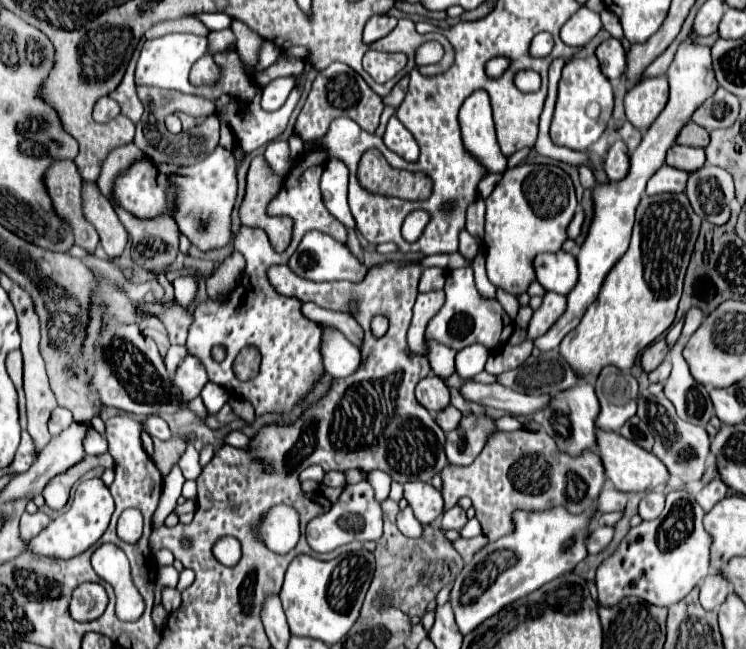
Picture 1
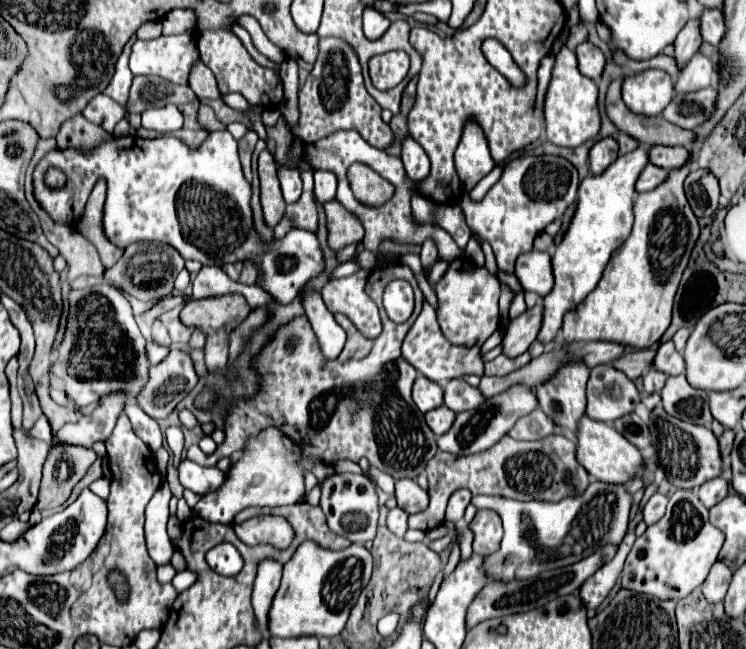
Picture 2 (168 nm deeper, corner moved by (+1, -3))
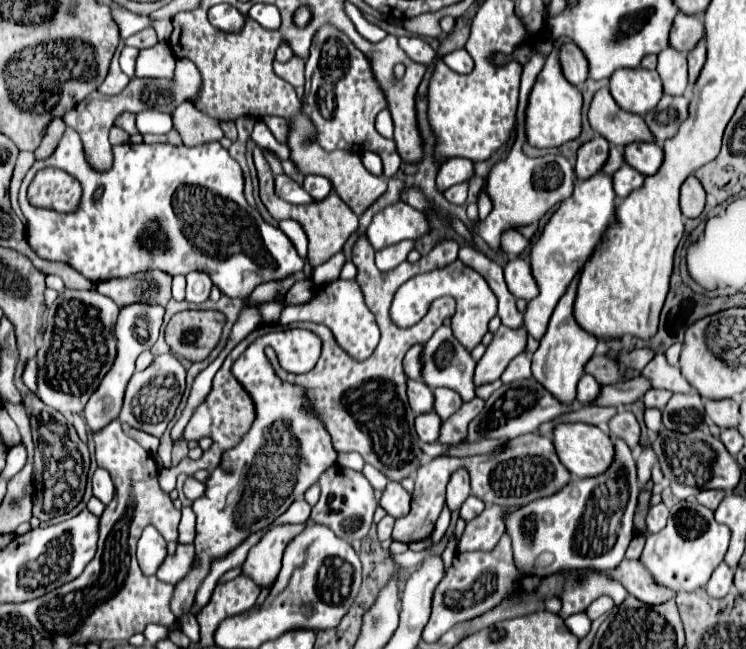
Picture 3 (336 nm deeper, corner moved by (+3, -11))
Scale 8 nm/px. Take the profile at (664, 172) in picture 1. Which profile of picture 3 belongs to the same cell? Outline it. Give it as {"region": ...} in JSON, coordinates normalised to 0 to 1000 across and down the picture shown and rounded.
{"region":[[[835,253],[835,259],[822,268],[822,290],[824,290],[830,308],[835,308],[846,296],[857,293],[862,287],[862,280],[865,280],[865,271],[859,265],[854,265],[851,259],[846,259],[843,253]]]}

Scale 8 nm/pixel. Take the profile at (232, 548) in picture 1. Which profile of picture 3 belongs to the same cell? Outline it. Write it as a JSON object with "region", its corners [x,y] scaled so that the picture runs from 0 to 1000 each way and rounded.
{"region":[[[387,807],[363,814],[336,847],[323,872],[323,884],[334,888],[350,909],[363,906],[377,878],[377,860],[385,838],[409,814],[409,807]]]}

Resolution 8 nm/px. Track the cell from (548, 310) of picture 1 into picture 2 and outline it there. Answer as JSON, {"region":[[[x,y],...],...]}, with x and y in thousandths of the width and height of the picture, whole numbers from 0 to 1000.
{"region":[[[725,462],[714,471],[706,475],[698,487],[682,496],[677,518],[674,518],[674,545],[682,552],[693,552],[696,545],[706,542],[712,527],[720,521],[720,512],[725,505],[725,487],[728,487],[728,471]]]}

